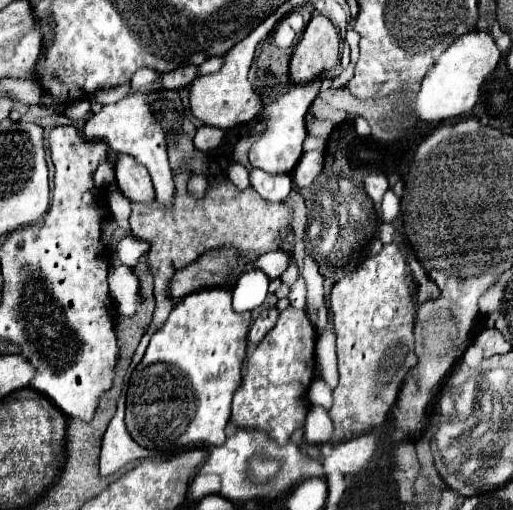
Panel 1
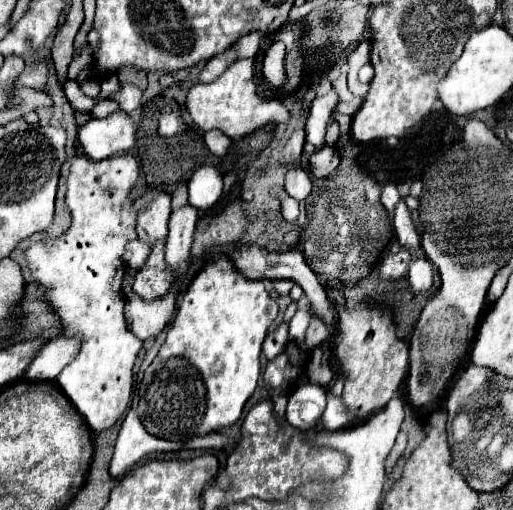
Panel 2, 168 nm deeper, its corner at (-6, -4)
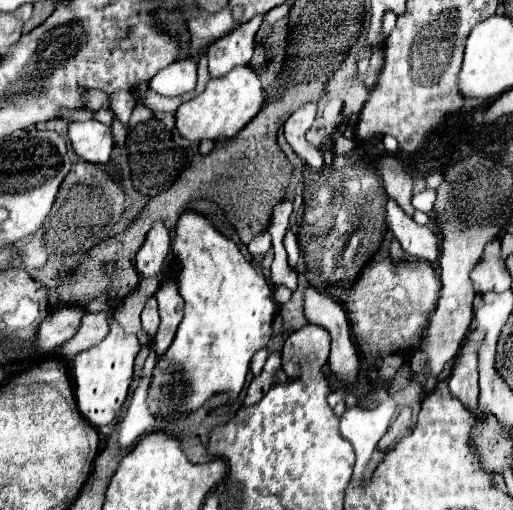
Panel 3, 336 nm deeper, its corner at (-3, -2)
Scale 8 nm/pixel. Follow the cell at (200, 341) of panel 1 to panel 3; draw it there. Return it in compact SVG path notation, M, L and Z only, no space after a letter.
M186 209L178 223L172 239L172 251L176 259L176 281L180 295L184 299L184 319L176 331L176 337L170 345L170 351L162 355L154 367L148 399L150 411L156 417L178 417L192 413L204 405L214 393L230 393L230 399L236 399L244 387L246 375L250 371L252 355L266 347L272 337L272 319L278 313L278 303L272 299L272 289L266 279L244 259L236 243L224 237L208 217Z

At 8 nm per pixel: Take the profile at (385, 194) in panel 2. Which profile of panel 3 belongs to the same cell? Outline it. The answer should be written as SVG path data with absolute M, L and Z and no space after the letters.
M388 199L386 211L386 225L400 241L404 253L408 257L418 257L434 263L440 255L440 235L430 227L414 227L414 221L404 211L400 211L392 199Z

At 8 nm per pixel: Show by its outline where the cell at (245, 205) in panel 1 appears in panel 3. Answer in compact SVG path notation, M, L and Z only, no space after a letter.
M150 297L144 311L142 311L142 331L152 339L156 335L156 329L158 329L158 323L160 323L160 317L158 317L158 303L156 303L156 297Z

